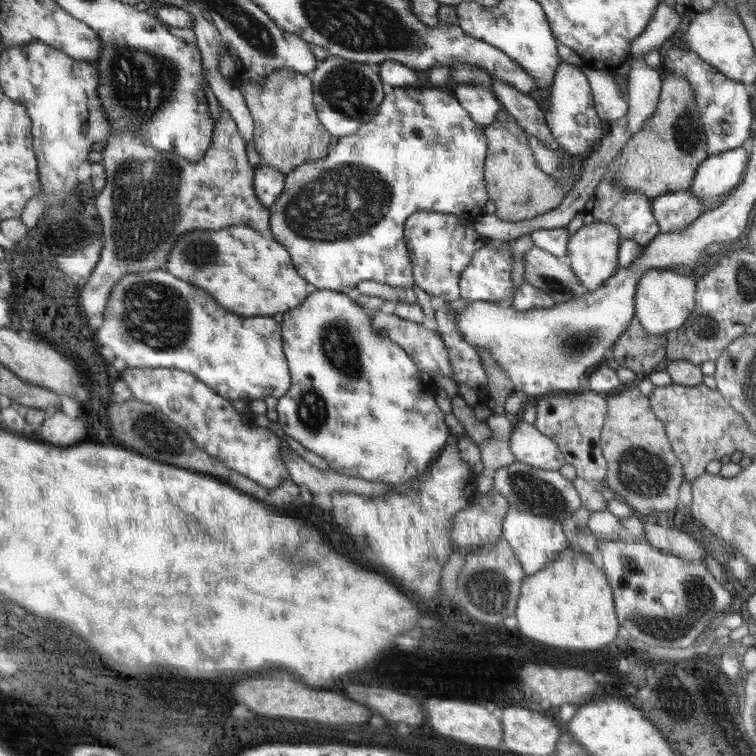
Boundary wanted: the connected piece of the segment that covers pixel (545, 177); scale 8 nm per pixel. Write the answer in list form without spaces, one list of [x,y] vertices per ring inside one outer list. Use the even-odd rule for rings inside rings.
[[[502,107],[496,120],[484,127],[488,139],[487,194],[495,204],[495,215],[500,220],[520,222],[550,213],[563,202],[566,196],[562,185],[548,167],[538,166],[531,149],[530,135]]]

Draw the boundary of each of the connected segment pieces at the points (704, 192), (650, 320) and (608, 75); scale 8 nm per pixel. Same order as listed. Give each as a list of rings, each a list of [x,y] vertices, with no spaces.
[[[737,148],[712,155],[698,168],[689,191],[696,198],[710,200],[733,191],[742,180],[748,151]]]
[[[650,269],[640,277],[635,292],[635,320],[638,320],[648,334],[668,336],[682,329],[693,316],[698,290],[694,290],[692,276],[678,274],[670,269]]]
[[[586,65],[580,69],[587,75],[591,83],[595,106],[599,118],[604,122],[604,127],[607,128],[626,117],[630,108],[620,93],[620,86],[615,79],[615,74],[605,70],[596,70]]]

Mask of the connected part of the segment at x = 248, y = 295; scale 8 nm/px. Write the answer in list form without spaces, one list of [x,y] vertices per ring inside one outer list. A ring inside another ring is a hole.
[[[244,224],[220,230],[189,230],[176,241],[176,250],[168,254],[167,271],[194,286],[208,291],[220,306],[244,318],[273,317],[277,313],[298,308],[308,296],[308,281],[295,269],[291,253],[272,235],[262,235],[254,227]]]

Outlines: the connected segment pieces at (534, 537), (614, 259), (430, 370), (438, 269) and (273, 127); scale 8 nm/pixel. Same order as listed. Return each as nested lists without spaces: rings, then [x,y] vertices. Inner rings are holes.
[[[512,504],[509,505],[509,511],[503,520],[502,538],[512,547],[516,558],[521,562],[523,571],[528,576],[538,573],[548,562],[555,561],[559,553],[569,548],[560,521],[534,514]]]
[[[604,222],[582,225],[575,234],[570,235],[565,260],[572,266],[574,273],[587,290],[599,289],[618,272],[618,244],[621,244],[621,240],[623,238],[618,226]]]
[[[381,311],[372,313],[372,319],[375,320],[373,323],[375,324],[375,328],[377,328],[382,335],[387,335],[387,337],[392,340],[392,343],[396,343],[398,347],[406,350],[407,353],[411,355],[411,358],[418,363],[419,369],[423,370],[430,379],[442,376],[454,380],[450,353],[438,330],[426,330],[420,323],[400,318],[400,316],[396,314],[384,314],[384,312]]]
[[[419,211],[407,218],[406,241],[414,264],[415,286],[441,302],[450,303],[462,296],[459,281],[462,272],[471,264],[472,257],[486,242],[471,225],[471,219],[440,211]]]
[[[276,69],[266,81],[261,84],[242,84],[242,94],[249,108],[250,115],[255,122],[253,132],[254,148],[261,156],[261,166],[275,167],[285,175],[291,173],[297,166],[305,162],[320,160],[330,152],[331,134],[327,127],[320,122],[319,112],[314,103],[314,80],[305,74],[297,73],[290,69]]]

